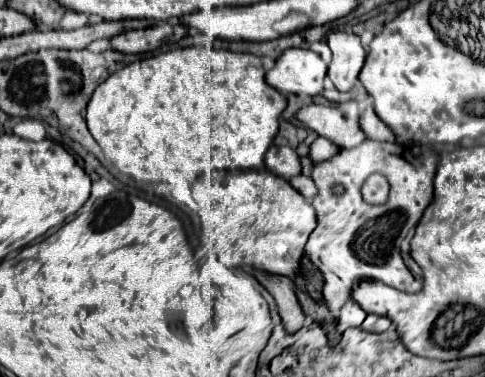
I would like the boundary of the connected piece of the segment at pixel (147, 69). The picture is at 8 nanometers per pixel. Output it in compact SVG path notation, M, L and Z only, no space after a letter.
M190 46L132 62L108 76L92 94L86 110L88 130L112 164L140 182L192 184L208 170L262 170L264 154L280 130L286 96L264 80L260 56L248 52Z

